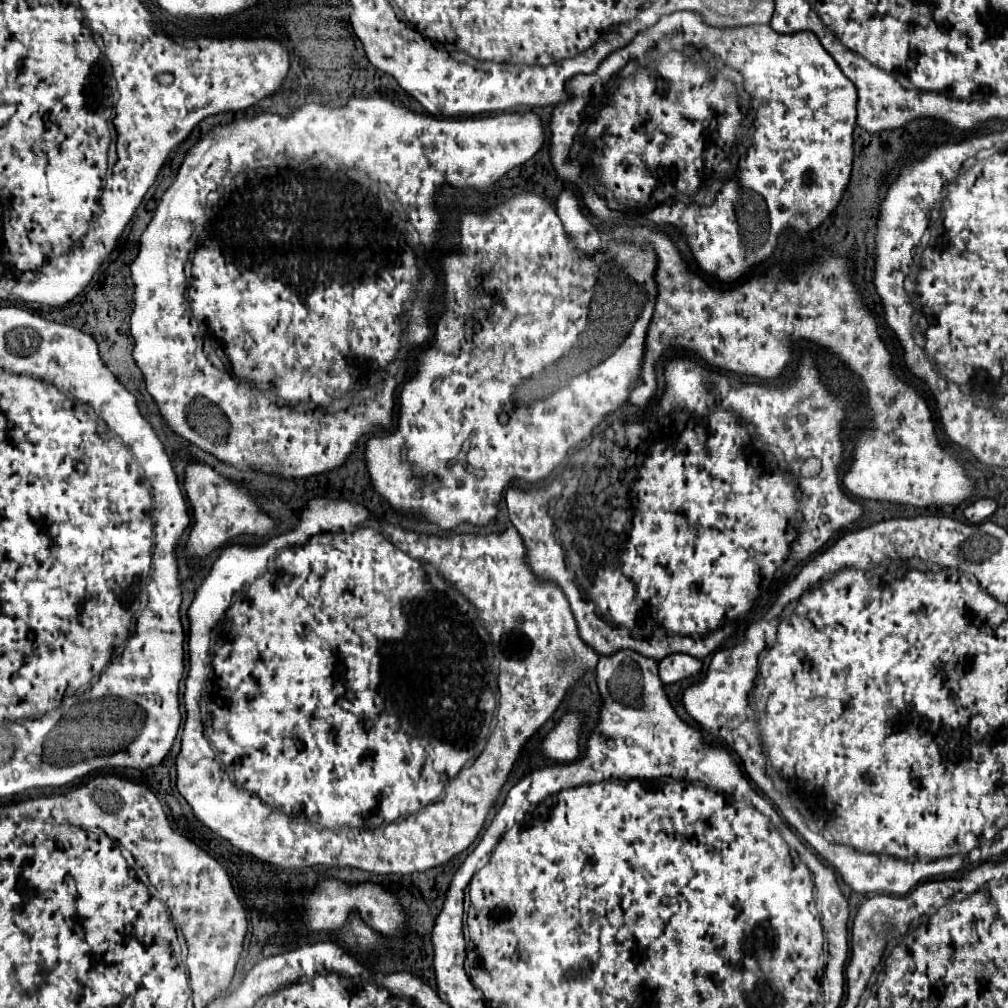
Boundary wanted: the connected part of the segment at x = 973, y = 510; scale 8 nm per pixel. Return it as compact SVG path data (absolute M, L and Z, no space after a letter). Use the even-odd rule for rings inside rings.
M977 499L963 509L963 515L969 523L977 525L977 523L983 523L985 519L989 519L995 513L995 509L997 509L997 503L993 499Z

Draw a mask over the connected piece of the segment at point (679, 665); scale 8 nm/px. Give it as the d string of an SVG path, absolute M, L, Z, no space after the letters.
M673 653L659 663L659 677L665 685L671 685L689 677L697 677L701 669L703 669L703 663L699 659L683 653Z

